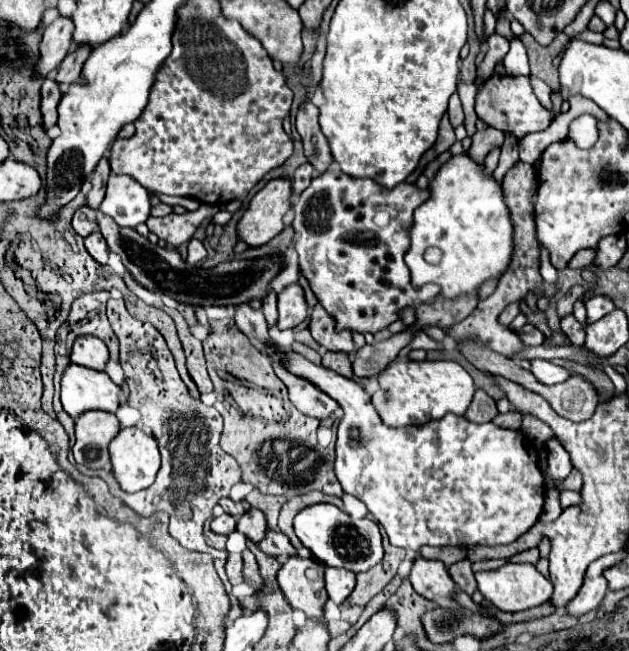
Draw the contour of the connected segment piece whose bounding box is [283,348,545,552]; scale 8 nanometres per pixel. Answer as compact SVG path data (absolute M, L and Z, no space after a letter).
M283 350L287 352L287 368L291 368L297 376L307 376L307 380L311 380L313 384L317 384L317 388L321 388L323 392L327 392L331 398L335 398L345 416L339 422L339 434L337 434L337 458L335 458L335 474L343 486L343 490L355 498L359 498L367 510L375 516L375 520L385 528L389 542L393 546L401 546L401 548L409 548L413 552L419 552L421 546L429 544L429 546L475 546L475 544L485 544L485 546L499 546L499 544L511 544L517 536L521 536L523 532L527 532L539 518L541 508L543 508L543 476L539 472L539 458L535 452L531 452L531 446L527 442L527 438L523 436L523 432L519 430L503 430L499 426L495 426L493 422L487 424L475 424L469 422L467 418L457 418L457 416L443 416L439 420L429 420L423 426L403 426L403 428L387 428L385 424L381 424L375 408L371 408L371 396L353 380L339 376L337 372L331 372L331 368L323 368L323 366L315 366L309 360L305 360L303 356L295 354L293 350Z

